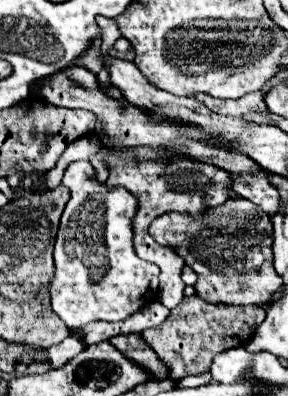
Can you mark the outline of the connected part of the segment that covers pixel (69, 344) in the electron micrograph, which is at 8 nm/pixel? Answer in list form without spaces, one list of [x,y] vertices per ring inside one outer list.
[[[70,334],[64,342],[60,342],[58,346],[52,346],[48,348],[48,362],[52,364],[52,368],[60,368],[62,364],[66,364],[68,360],[72,360],[74,356],[78,356],[84,348],[84,342],[80,340],[80,336],[74,336]]]

